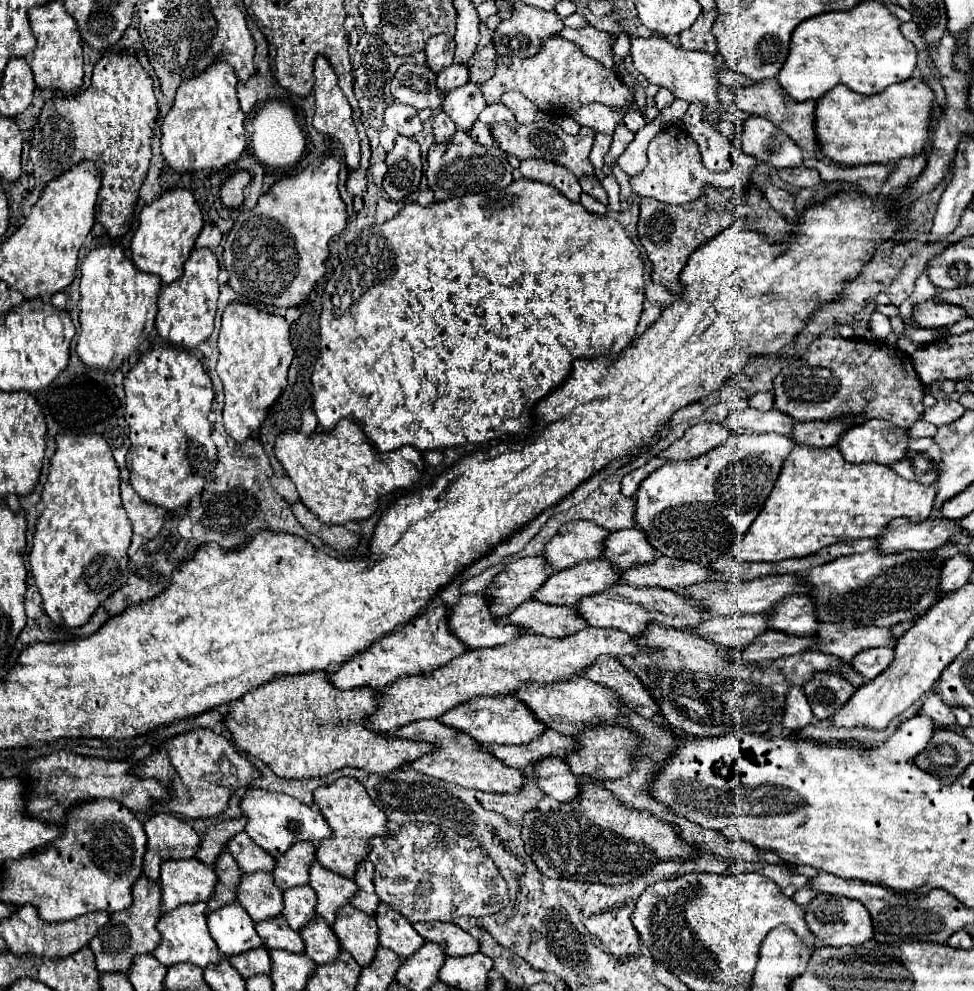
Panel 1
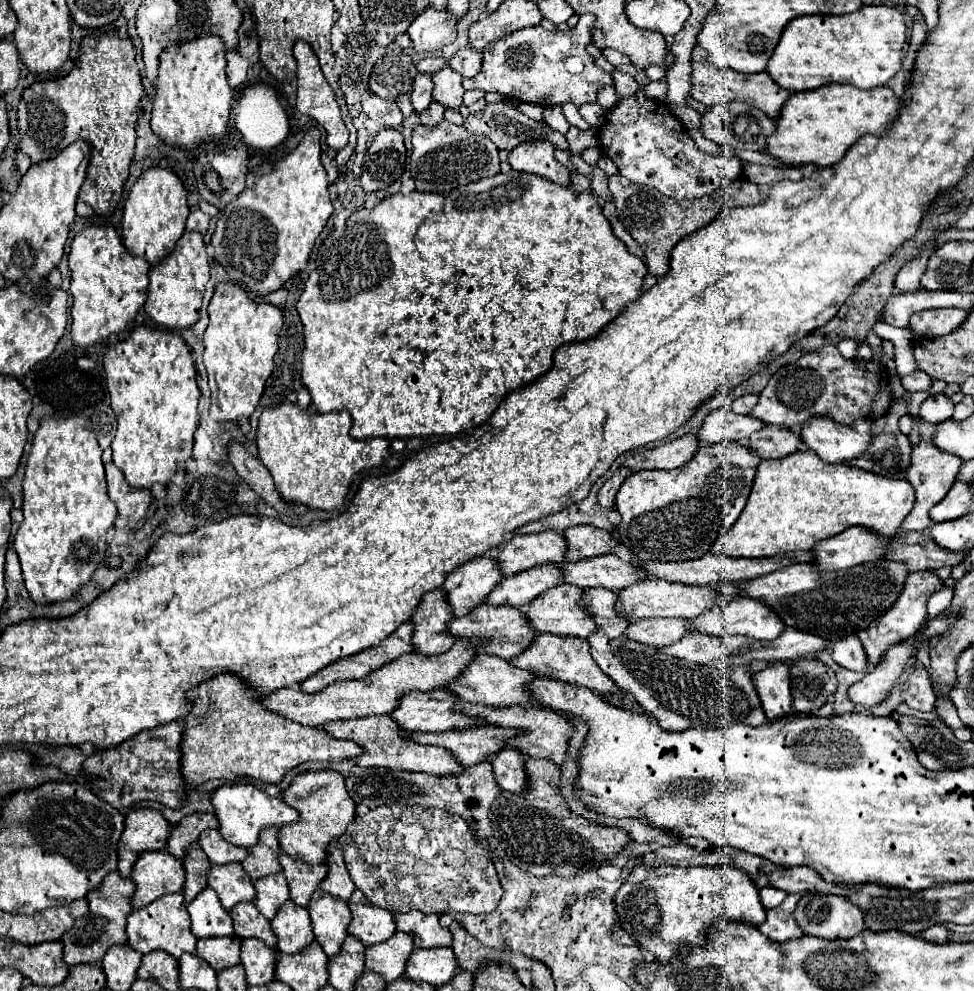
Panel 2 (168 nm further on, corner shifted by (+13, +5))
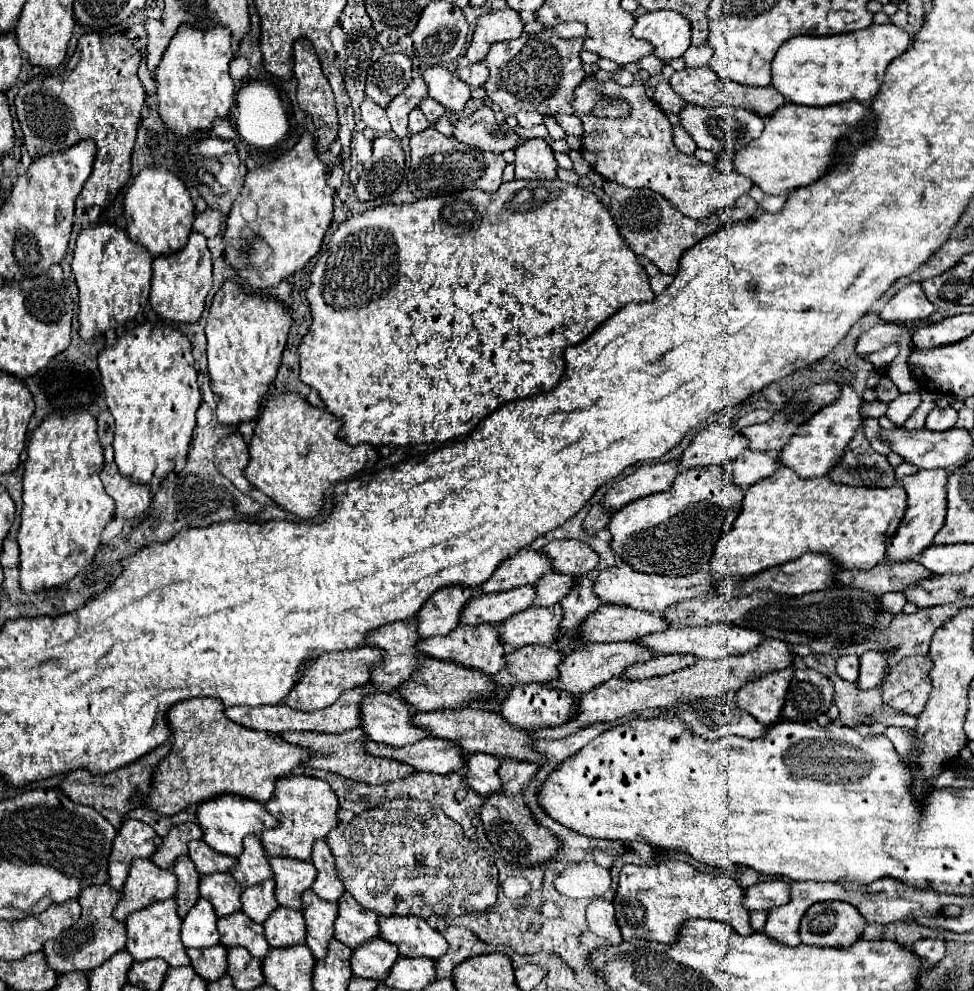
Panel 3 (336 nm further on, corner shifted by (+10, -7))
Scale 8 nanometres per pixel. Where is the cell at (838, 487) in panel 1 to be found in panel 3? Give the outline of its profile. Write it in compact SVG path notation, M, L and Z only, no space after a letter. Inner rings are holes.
M779 467L767 479L751 485L745 491L743 507L739 517L733 523L733 529L723 535L717 543L711 557L711 575L721 577L751 577L769 567L783 565L801 557L803 553L823 553L831 561L837 563L837 569L863 569L883 563L885 551L883 543L887 537L895 533L903 519L903 511L907 505L907 495L901 485L893 485L889 489L873 489L873 487L851 487L837 485L829 477L823 479L799 479L791 469Z

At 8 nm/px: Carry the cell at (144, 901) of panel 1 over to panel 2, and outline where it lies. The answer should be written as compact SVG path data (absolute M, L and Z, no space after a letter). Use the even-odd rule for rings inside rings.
M118 871L110 873L102 885L88 895L90 903L90 913L86 917L80 917L70 931L62 935L64 943L64 961L72 965L80 963L100 963L100 959L106 955L106 951L112 945L124 945L128 941L126 937L126 919L134 911L132 907L132 893L134 893L134 883L132 879L120 877Z

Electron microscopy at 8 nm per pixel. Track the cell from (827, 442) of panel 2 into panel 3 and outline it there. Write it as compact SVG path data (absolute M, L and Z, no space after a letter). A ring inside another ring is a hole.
M845 385L841 391L841 397L833 405L823 407L823 411L815 413L807 423L799 425L799 431L795 431L795 435L791 435L791 439L787 441L787 447L783 447L783 451L779 451L779 455L777 455L779 463L793 469L795 475L801 479L827 475L831 471L831 467L839 461L843 449L853 439L853 435L861 423L859 409L861 409L859 395L853 391L853 387Z

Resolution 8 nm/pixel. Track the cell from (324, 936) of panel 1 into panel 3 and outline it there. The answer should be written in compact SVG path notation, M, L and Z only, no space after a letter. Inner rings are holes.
M277 907L263 923L265 937L271 947L291 947L305 943L303 913L287 907Z

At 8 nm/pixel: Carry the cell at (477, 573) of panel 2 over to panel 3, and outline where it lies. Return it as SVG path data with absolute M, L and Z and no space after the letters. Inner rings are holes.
M443 587L435 595L423 603L417 619L417 631L421 639L433 637L433 635L447 635L459 625L461 609L467 603L467 599L475 597L479 591L471 587Z

